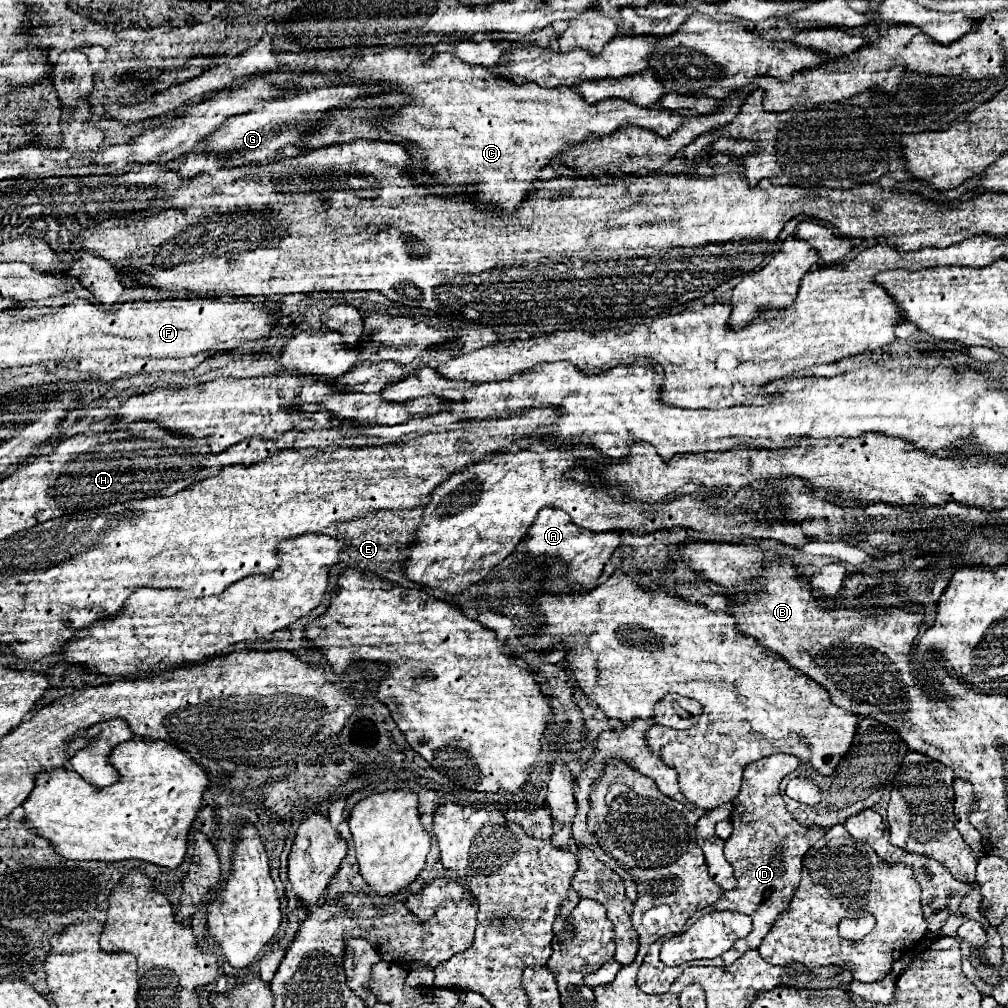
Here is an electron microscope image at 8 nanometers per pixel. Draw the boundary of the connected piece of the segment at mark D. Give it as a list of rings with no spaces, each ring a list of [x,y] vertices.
[[[774,754],[764,760],[752,762],[744,768],[742,788],[738,796],[732,800],[732,836],[726,840],[724,856],[734,868],[734,876],[738,880],[736,890],[724,892],[724,896],[711,908],[698,911],[695,916],[701,917],[714,910],[732,910],[742,912],[752,918],[752,934],[738,940],[729,951],[719,959],[694,960],[682,964],[682,966],[669,967],[662,964],[659,958],[660,949],[664,938],[659,939],[646,954],[638,972],[638,986],[646,994],[664,994],[668,992],[670,984],[678,978],[686,967],[690,966],[730,966],[745,952],[758,949],[768,930],[774,926],[776,918],[788,910],[798,884],[800,884],[800,868],[802,868],[802,856],[808,852],[810,846],[814,846],[822,836],[822,828],[804,828],[800,826],[792,814],[786,810],[786,804],[780,796],[780,782],[786,774],[794,772],[802,762],[796,756],[790,754]]]

